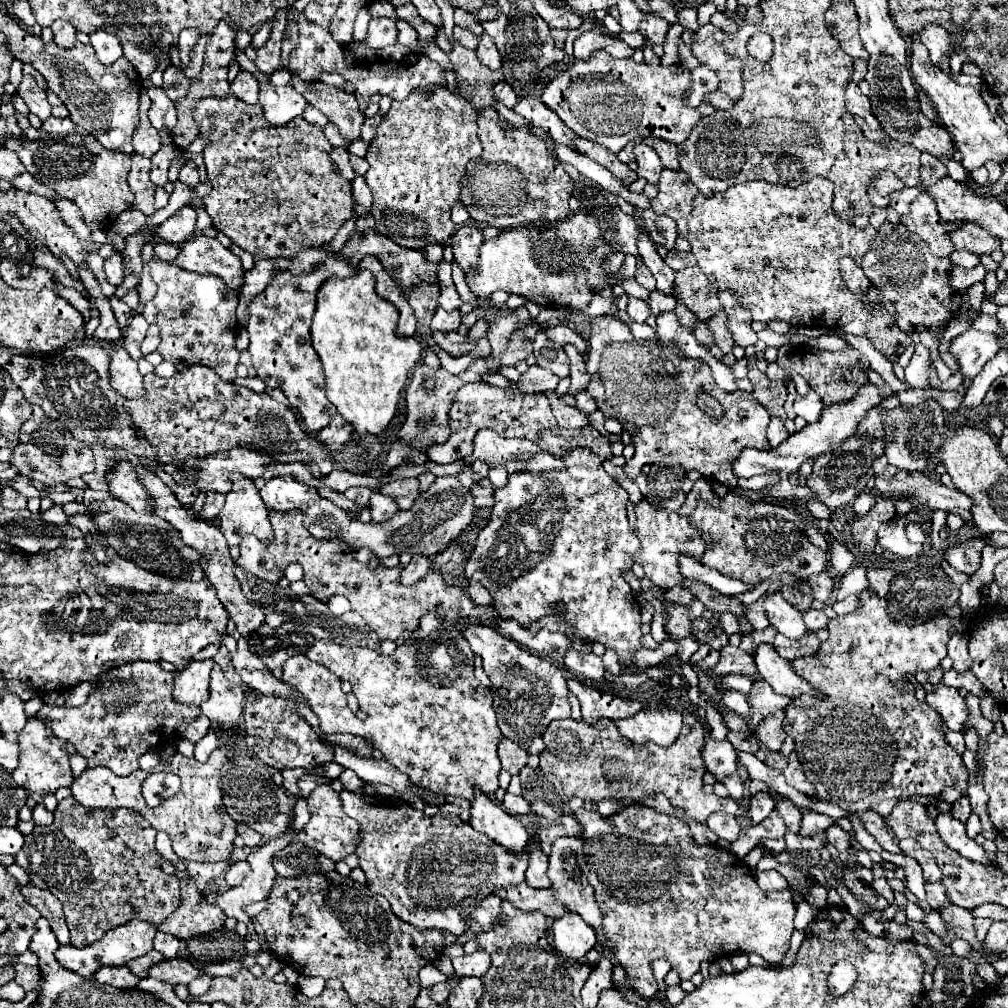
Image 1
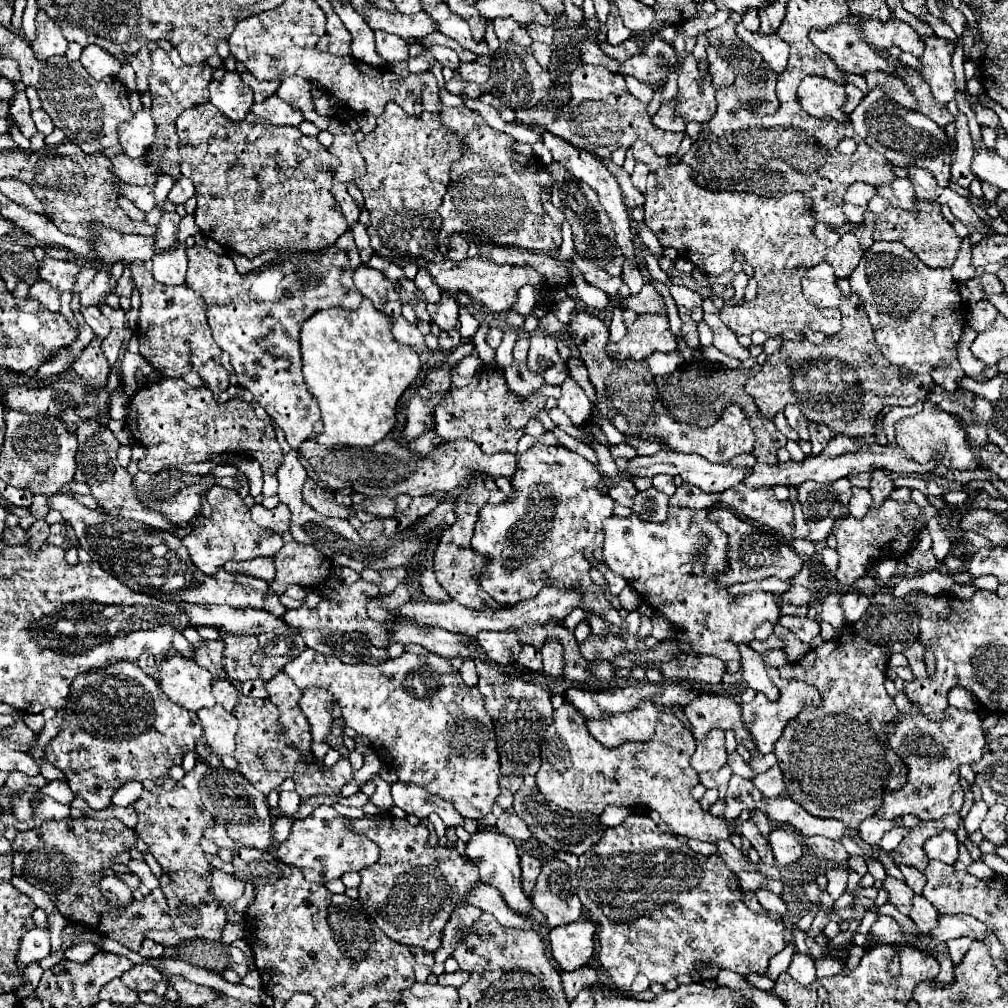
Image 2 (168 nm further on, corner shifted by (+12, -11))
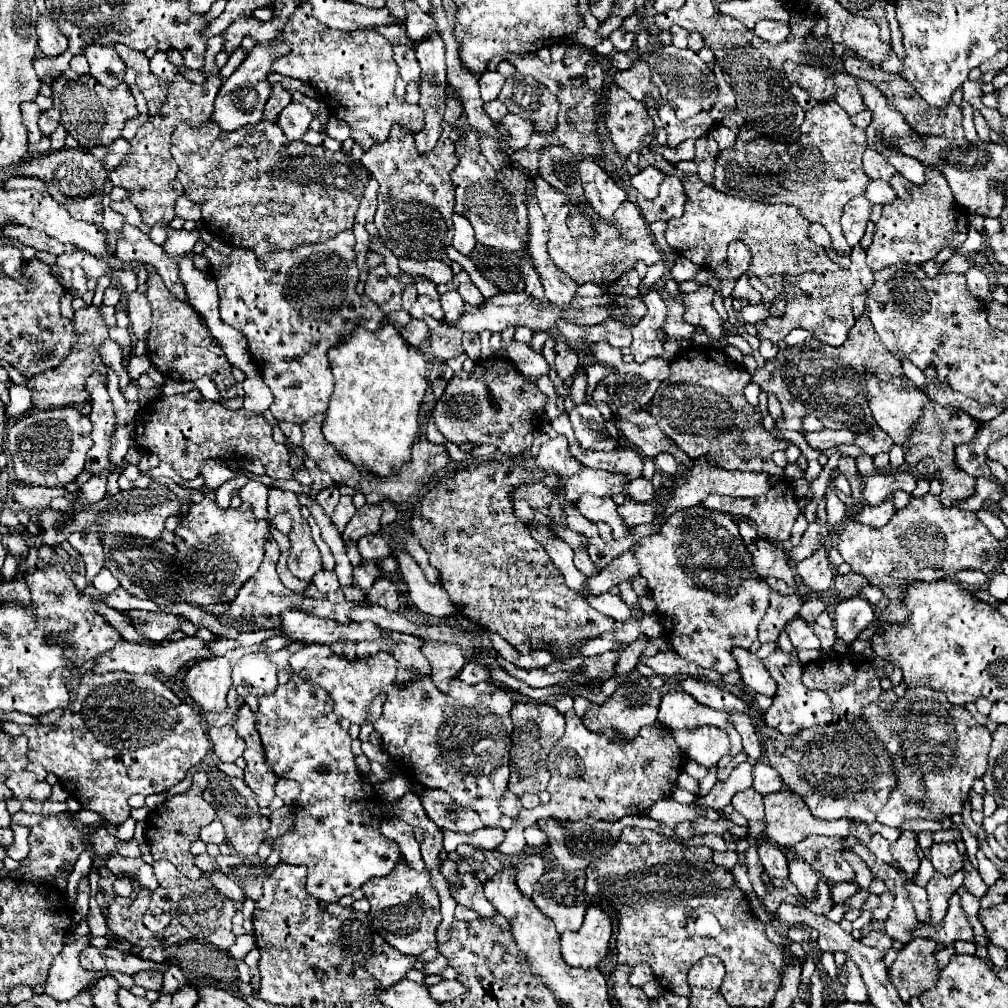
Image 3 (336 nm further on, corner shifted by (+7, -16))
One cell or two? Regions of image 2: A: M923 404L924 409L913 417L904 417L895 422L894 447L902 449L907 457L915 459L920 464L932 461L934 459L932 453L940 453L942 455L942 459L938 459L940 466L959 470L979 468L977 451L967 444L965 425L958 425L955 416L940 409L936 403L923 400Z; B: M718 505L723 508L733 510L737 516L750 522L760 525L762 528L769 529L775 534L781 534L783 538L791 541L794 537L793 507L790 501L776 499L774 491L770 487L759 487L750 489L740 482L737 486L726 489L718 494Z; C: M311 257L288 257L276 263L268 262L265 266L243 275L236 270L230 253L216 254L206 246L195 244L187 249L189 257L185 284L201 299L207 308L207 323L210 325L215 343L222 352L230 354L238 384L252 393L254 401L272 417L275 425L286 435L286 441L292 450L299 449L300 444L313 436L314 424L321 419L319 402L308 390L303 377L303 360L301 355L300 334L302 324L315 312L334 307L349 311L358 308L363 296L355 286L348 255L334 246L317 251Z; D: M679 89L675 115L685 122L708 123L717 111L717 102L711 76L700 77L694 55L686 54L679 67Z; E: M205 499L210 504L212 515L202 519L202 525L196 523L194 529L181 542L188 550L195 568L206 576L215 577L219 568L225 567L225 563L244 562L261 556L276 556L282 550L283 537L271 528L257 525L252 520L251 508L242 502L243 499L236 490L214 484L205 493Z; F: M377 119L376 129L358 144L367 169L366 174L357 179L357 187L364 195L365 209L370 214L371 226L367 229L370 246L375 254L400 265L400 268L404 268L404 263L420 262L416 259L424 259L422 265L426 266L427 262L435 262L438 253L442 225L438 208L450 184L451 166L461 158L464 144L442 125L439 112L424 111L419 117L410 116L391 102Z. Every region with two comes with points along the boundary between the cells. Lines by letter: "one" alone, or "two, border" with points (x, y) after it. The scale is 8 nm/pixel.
A: one
B: one
C: one
D: one
E: one
F: one

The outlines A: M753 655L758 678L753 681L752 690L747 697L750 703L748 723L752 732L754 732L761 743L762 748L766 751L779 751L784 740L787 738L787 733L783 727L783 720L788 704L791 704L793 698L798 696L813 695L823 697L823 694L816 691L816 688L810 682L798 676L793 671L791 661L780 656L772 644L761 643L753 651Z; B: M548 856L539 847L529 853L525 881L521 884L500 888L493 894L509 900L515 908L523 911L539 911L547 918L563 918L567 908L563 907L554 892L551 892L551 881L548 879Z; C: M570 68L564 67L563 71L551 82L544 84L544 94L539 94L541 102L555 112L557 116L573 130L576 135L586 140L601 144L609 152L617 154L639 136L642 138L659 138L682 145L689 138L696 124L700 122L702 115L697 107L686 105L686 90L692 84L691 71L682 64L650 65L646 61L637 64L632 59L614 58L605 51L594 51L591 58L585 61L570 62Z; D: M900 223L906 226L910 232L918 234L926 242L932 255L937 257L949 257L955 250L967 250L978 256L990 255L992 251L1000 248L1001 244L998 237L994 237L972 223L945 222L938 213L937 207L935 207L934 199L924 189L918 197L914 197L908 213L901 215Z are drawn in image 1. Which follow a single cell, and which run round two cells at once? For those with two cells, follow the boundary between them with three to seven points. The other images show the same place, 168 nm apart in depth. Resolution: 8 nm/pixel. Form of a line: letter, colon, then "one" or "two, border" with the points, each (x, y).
A: two, border (758, 678), (762, 678), (775, 693), (787, 695), (792, 699)
B: two, border (525, 880), (531, 887), (550, 889)
C: one
D: two, border (958, 224), (947, 236), (955, 249)

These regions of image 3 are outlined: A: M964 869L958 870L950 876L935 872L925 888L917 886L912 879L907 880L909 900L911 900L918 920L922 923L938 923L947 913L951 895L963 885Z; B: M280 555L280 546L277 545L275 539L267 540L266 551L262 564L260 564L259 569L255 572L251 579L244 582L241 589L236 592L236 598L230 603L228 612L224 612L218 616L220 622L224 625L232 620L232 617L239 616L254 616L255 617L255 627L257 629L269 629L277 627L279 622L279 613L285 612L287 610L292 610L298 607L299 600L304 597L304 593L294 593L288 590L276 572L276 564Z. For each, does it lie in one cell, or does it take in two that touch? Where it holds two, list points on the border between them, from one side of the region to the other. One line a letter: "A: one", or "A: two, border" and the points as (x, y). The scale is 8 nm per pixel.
A: two, border (925, 888), (929, 902), (929, 921)
B: one

